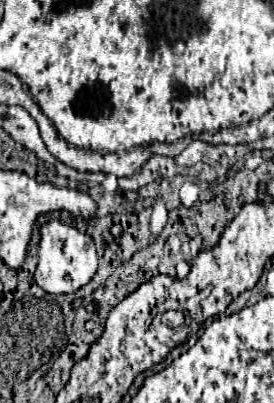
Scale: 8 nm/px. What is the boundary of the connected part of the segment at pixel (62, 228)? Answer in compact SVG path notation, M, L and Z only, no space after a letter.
M49 220L39 230L39 262L35 270L35 278L39 278L39 286L49 294L69 294L85 286L97 272L97 252L95 242L89 234L77 230L71 224L61 220Z

